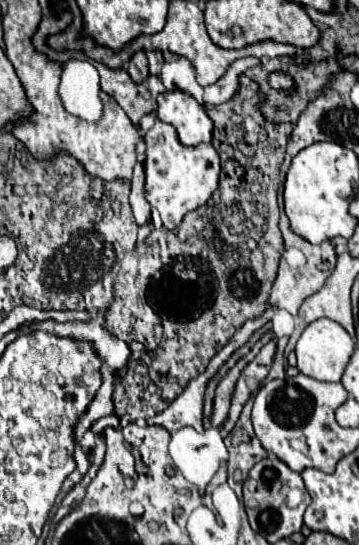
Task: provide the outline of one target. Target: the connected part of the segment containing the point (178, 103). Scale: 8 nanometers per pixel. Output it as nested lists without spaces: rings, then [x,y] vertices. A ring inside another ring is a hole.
[[[166,91],[158,95],[156,115],[160,121],[172,125],[178,133],[180,143],[196,147],[212,141],[214,123],[208,117],[204,105],[182,91]]]

